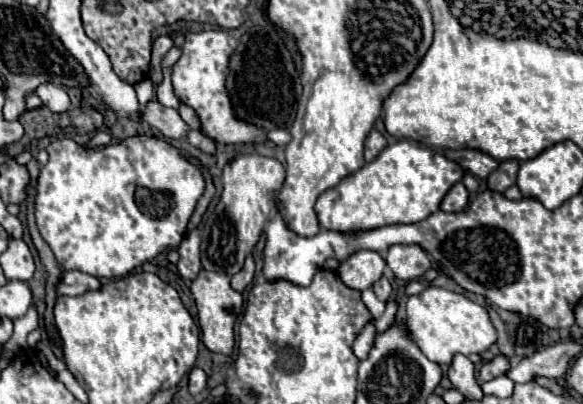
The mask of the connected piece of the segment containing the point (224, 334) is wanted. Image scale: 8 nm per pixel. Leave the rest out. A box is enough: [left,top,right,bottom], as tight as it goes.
[191,270,243,354]

